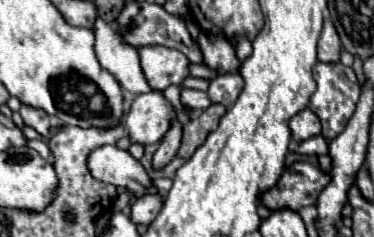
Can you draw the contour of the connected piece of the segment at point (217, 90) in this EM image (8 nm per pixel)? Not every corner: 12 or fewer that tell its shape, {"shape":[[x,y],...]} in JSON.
{"shape":[[238,73],[210,81],[212,103],[232,107],[244,81]]}

